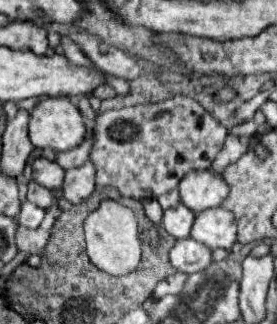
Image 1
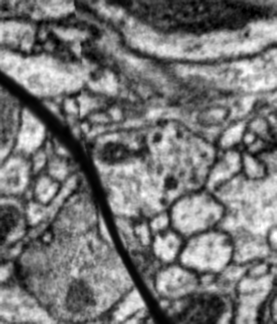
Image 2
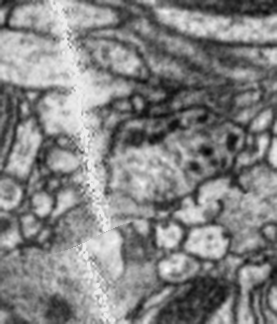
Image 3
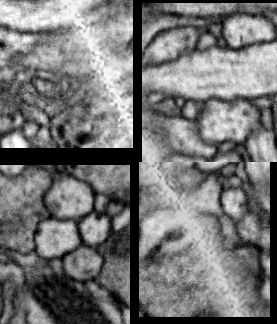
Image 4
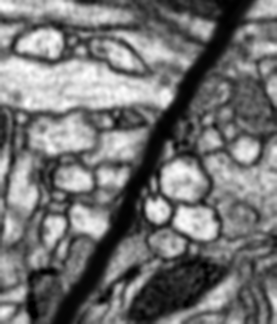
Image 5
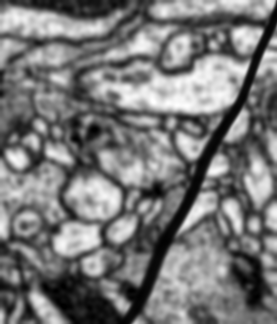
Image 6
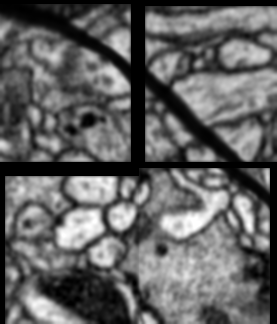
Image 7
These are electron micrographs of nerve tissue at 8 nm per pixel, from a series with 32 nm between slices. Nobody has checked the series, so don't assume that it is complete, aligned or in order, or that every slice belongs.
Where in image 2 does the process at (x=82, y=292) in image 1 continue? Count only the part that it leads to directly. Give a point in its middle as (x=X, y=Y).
(x=74, y=277)

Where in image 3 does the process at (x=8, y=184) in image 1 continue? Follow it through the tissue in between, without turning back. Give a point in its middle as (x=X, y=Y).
(x=7, y=195)

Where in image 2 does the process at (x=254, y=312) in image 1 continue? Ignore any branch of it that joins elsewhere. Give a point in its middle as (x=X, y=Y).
(x=252, y=291)

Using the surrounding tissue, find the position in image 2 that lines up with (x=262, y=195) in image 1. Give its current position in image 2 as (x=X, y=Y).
(x=259, y=212)

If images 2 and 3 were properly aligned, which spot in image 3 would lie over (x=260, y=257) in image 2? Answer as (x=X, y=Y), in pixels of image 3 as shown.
(x=255, y=249)

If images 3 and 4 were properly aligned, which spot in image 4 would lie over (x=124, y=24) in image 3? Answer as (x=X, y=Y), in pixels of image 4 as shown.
(x=170, y=12)

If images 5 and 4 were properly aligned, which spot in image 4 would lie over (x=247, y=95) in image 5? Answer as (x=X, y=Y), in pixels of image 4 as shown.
(x=8, y=97)

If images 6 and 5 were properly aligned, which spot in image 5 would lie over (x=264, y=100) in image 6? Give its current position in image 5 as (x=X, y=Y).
(x=8, y=117)

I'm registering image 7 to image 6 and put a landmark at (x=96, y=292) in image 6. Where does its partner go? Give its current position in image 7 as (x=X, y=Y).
(x=108, y=284)

